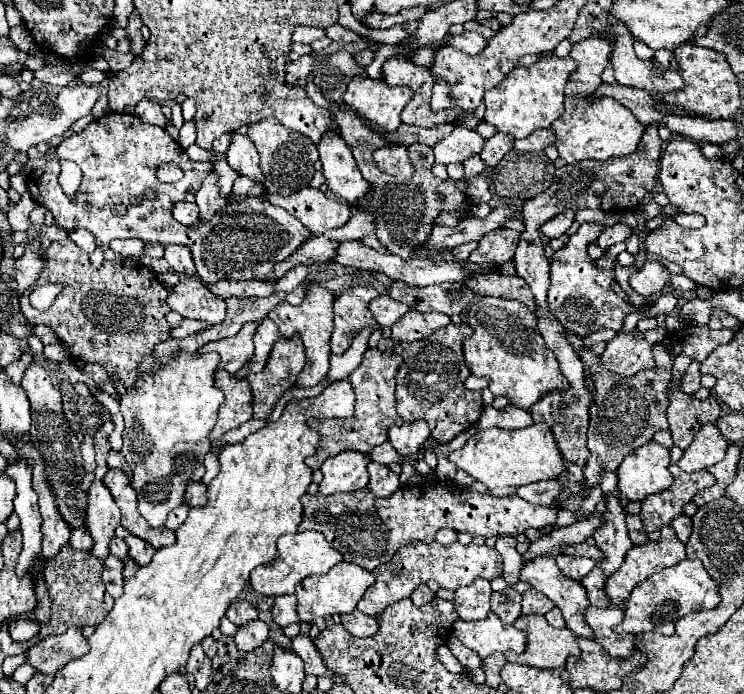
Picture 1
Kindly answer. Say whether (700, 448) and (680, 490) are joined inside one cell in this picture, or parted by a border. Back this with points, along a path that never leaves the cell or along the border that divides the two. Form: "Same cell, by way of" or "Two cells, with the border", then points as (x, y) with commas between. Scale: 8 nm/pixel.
Two cells, with the border (678, 463), (678, 466), (682, 470), (684, 470), (684, 472), (701, 472), (702, 470), (707, 469)

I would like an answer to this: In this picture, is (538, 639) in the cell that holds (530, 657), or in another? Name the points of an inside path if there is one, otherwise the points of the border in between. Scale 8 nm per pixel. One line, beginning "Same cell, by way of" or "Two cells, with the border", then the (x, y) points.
Same cell, by way of (538, 651)

